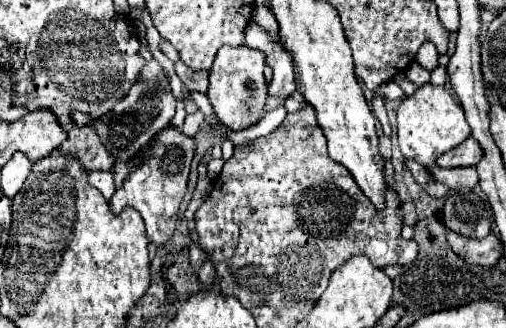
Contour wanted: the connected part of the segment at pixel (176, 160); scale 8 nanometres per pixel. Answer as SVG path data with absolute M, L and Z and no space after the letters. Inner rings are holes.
M166 125L140 151L140 155L136 157L140 163L128 171L122 187L118 187L110 199L110 203L112 203L110 209L114 213L120 213L126 205L130 205L142 215L142 219L146 223L146 233L156 247L164 245L174 231L176 213L178 213L180 201L186 193L186 181L188 181L194 149L196 149L194 137L184 135L178 127Z

